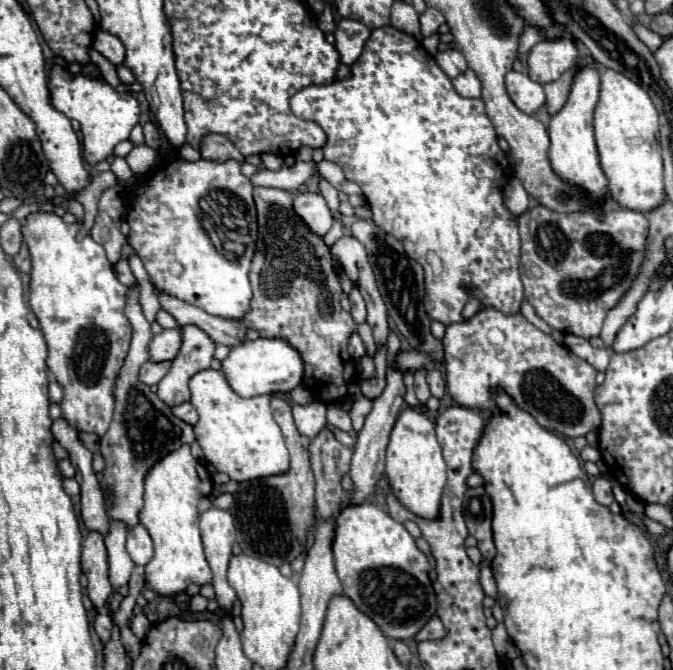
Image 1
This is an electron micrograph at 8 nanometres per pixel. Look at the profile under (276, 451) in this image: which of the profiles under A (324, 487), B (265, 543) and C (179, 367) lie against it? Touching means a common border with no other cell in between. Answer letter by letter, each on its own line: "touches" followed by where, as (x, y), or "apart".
A: apart
B: touches (285, 444)
C: touches (190, 380)

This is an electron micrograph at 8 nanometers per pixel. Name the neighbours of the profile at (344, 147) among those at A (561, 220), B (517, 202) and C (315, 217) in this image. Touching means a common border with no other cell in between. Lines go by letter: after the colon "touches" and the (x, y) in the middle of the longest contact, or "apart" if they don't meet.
A: touches (519, 259)
B: touches (504, 202)
C: apart

